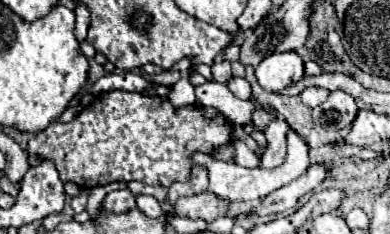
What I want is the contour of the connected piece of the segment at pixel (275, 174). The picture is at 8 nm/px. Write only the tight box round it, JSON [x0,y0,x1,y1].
[192,131,308,201]

